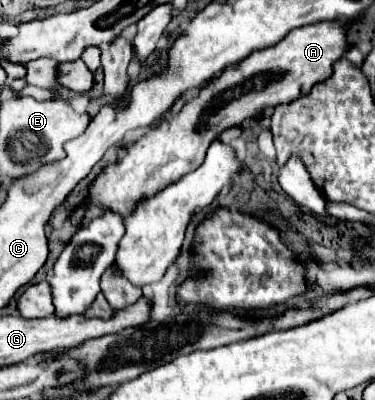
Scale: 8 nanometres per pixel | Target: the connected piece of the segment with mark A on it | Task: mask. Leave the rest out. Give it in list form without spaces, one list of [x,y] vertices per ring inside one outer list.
[[[322,21],[294,29],[274,47],[254,51],[240,67],[228,67],[216,79],[208,81],[200,95],[186,103],[174,119],[164,121],[156,131],[132,143],[126,155],[116,165],[104,169],[90,185],[86,203],[102,203],[112,211],[130,215],[144,195],[154,195],[168,183],[200,167],[210,141],[218,139],[224,129],[256,117],[270,105],[292,103],[300,95],[306,95],[316,83],[328,79],[334,63],[340,61],[348,49],[348,31],[344,23]]]

